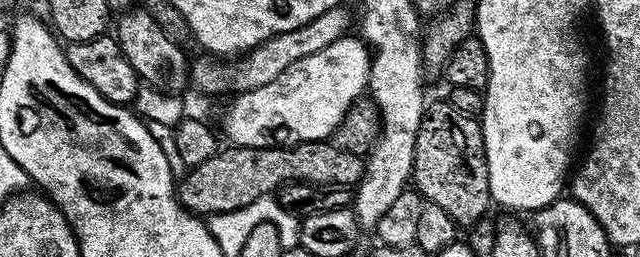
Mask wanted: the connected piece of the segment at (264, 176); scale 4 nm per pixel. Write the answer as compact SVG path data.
M312 140L311 142L303 142L302 144L290 144L288 146L278 146L276 148L238 148L236 146L226 147L224 150L218 150L214 156L207 158L207 162L203 162L199 166L188 169L184 174L185 177L180 177L179 183L176 185L175 191L177 193L177 199L181 201L182 206L189 212L193 213L194 216L200 216L202 218L208 218L213 215L223 214L225 211L239 210L241 207L249 207L256 200L260 199L261 196L268 196L276 193L278 189L284 187L285 184L290 184L293 181L305 184L313 185L346 185L356 186L361 183L361 177L365 174L365 160L360 155L355 153L349 153L347 150L340 149L339 146L333 144L329 140Z

